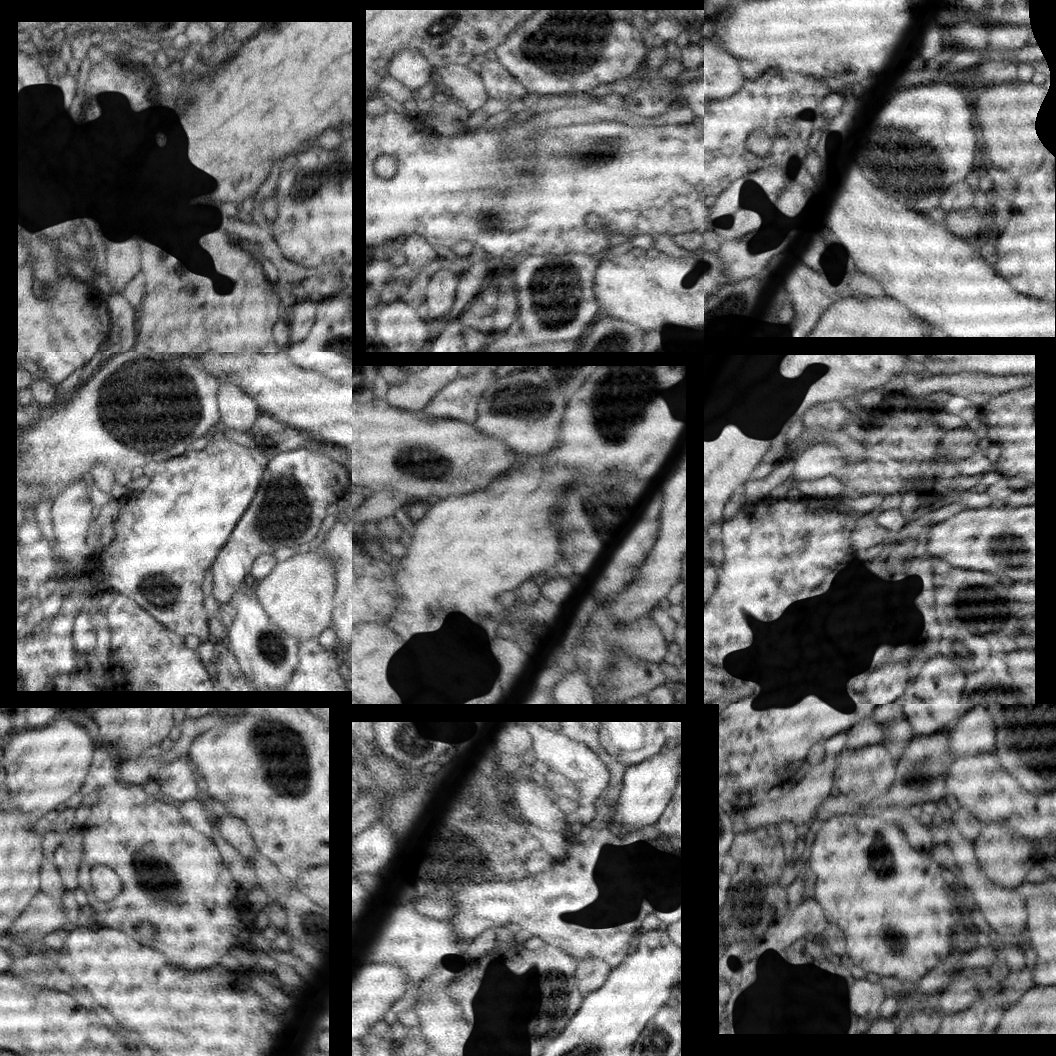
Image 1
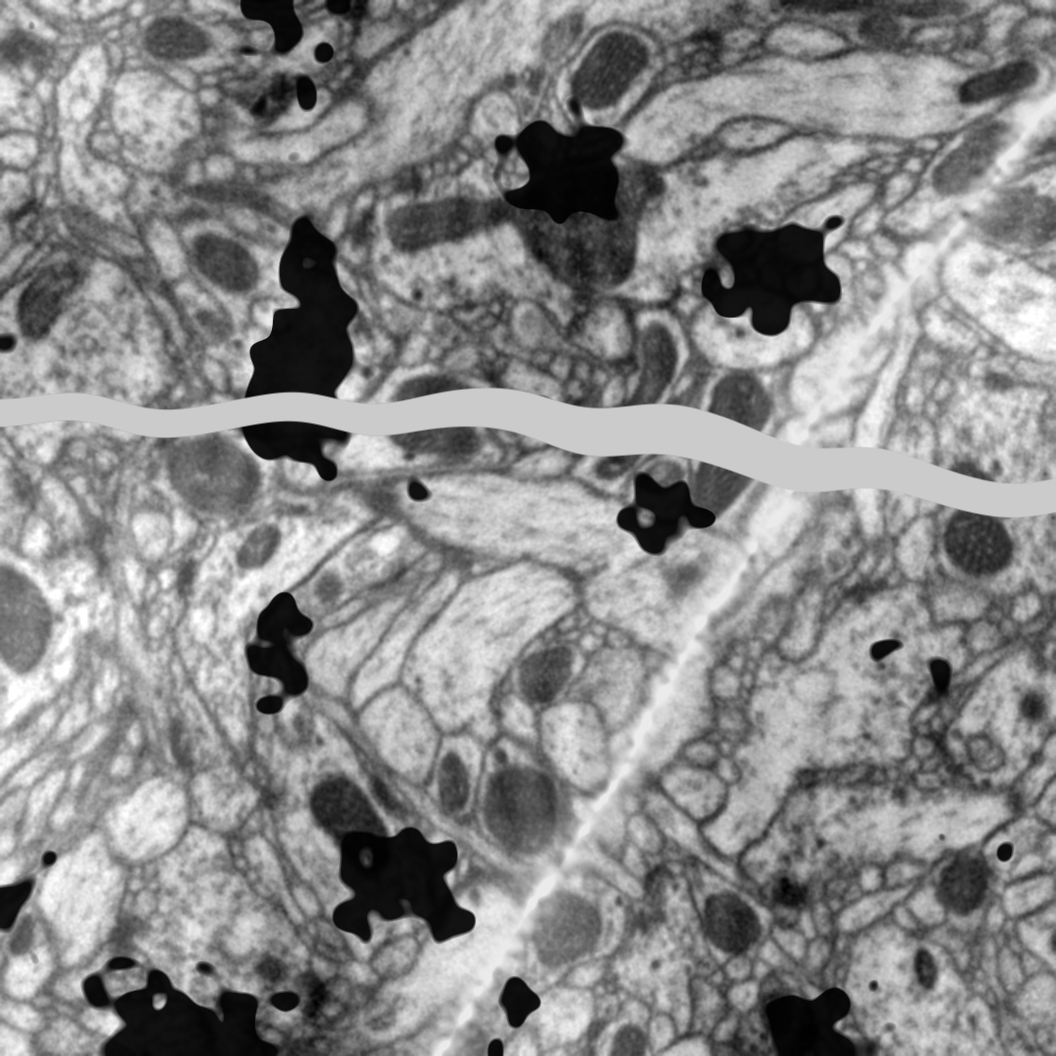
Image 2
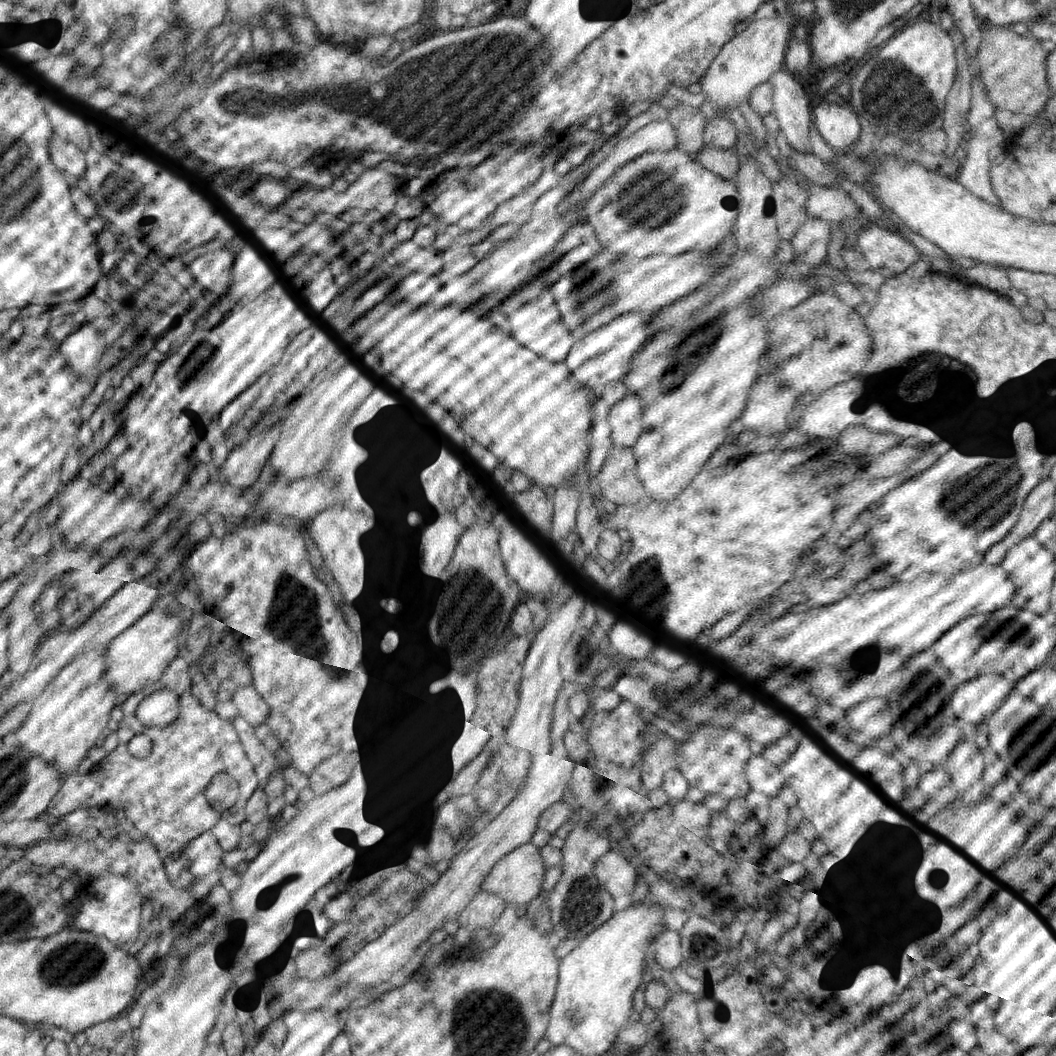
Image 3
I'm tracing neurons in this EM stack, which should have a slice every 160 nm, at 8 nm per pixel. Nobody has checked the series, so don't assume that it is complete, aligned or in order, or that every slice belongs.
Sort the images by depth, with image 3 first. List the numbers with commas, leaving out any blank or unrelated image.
3, 2, 1

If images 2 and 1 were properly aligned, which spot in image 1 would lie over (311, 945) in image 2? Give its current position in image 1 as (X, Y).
(226, 864)

